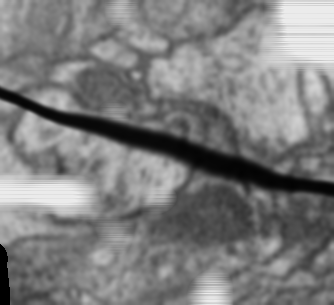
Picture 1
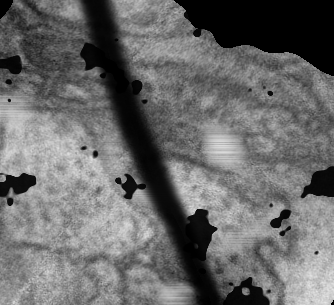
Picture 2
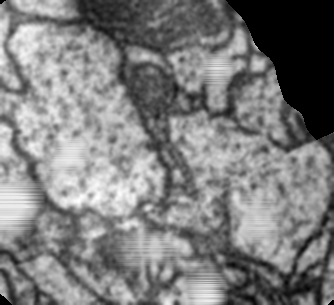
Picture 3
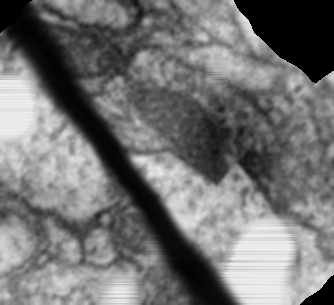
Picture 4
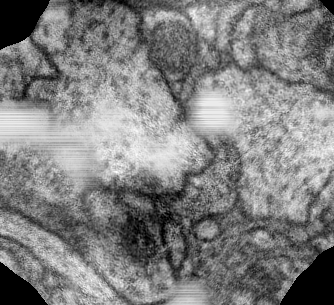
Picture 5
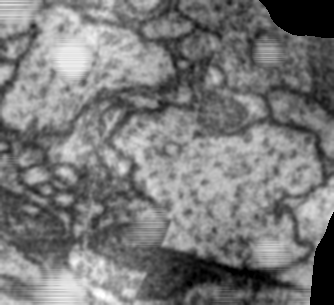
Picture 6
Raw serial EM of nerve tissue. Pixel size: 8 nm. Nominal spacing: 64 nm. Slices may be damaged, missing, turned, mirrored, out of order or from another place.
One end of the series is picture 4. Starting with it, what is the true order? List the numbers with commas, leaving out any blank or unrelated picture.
4, 6, 1, 2, 3, 5

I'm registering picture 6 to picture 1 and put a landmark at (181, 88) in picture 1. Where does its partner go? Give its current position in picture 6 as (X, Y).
(135, 76)

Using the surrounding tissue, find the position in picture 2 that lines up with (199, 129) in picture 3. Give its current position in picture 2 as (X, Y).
(118, 236)

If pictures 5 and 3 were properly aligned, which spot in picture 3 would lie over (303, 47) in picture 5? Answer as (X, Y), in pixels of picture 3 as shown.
(271, 101)

